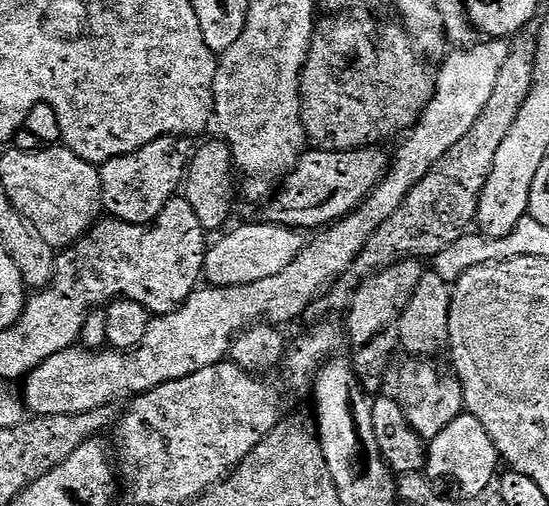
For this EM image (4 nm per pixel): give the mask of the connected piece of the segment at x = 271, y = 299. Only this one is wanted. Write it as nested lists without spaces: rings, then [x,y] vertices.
[[[489,38],[480,44],[474,43],[472,46],[462,47],[460,50],[453,50],[444,57],[441,69],[435,72],[435,87],[431,102],[425,107],[420,120],[413,125],[411,131],[400,141],[401,149],[397,156],[392,157],[389,170],[381,177],[381,181],[375,185],[373,191],[363,203],[355,209],[349,216],[329,225],[328,228],[318,231],[317,236],[308,241],[306,246],[298,254],[289,266],[274,274],[271,278],[263,281],[251,282],[245,285],[235,285],[231,288],[218,288],[212,286],[198,287],[196,292],[190,294],[188,298],[180,304],[173,312],[166,316],[158,316],[150,319],[147,326],[147,334],[139,347],[132,352],[118,352],[116,350],[86,351],[81,346],[74,346],[47,358],[35,370],[31,370],[23,381],[25,396],[23,404],[34,417],[55,416],[55,415],[81,415],[87,411],[99,410],[108,404],[116,405],[119,400],[132,397],[134,394],[149,392],[153,388],[158,388],[160,384],[167,380],[178,380],[187,378],[199,370],[203,370],[212,364],[222,363],[229,355],[229,346],[234,336],[239,332],[244,332],[246,328],[253,327],[258,322],[268,322],[274,326],[286,326],[292,320],[297,320],[306,311],[313,307],[313,301],[318,299],[330,286],[337,283],[355,262],[365,243],[371,238],[399,206],[403,206],[403,198],[411,194],[411,190],[475,126],[479,119],[479,114],[483,114],[483,106],[487,106],[487,101],[491,99],[491,94],[495,90],[495,82],[499,79],[499,70],[503,70],[503,64],[509,57],[510,41],[505,38]]]

